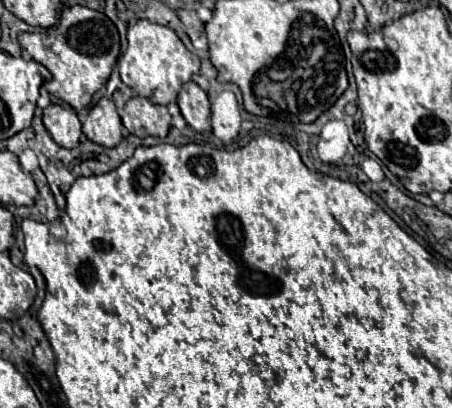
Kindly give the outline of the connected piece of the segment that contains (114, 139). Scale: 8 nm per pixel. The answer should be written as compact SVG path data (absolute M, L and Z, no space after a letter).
M103 97L97 101L83 123L83 133L89 141L103 147L115 147L123 139L123 123L111 99Z

